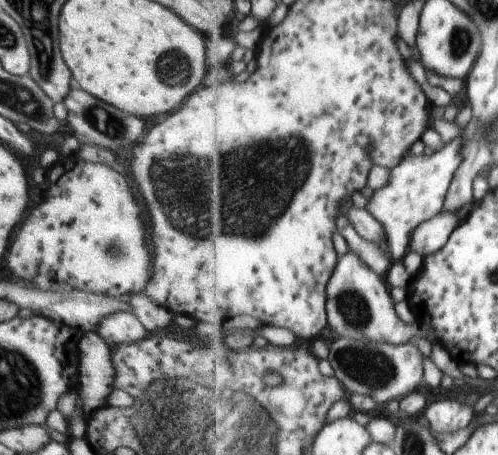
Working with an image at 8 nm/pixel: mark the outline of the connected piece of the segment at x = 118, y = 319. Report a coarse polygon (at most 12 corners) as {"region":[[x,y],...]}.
{"region":[[129,311],[103,317],[97,334],[110,347],[148,331]]}

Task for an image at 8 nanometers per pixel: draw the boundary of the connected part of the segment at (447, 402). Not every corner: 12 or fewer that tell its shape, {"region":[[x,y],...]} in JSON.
{"region":[[433,401],[421,414],[434,432],[463,431],[476,416],[471,404]]}

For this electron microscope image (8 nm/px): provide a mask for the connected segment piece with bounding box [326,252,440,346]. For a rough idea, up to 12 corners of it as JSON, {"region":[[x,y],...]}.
{"region":[[349,252],[326,290],[339,338],[440,346],[398,315],[383,277]]}

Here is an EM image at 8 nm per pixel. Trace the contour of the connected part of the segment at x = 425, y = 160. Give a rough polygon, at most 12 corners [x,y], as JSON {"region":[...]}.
{"region":[[463,134],[409,153],[365,208],[392,260],[443,211],[464,159]]}

